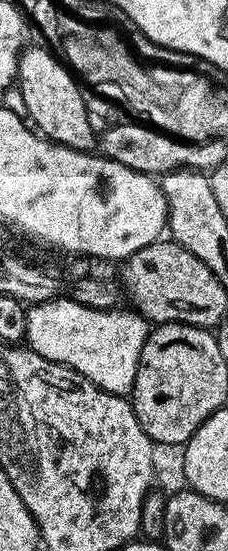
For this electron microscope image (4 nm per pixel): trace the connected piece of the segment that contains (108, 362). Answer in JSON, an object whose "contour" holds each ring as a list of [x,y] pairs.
{"contour":[[[65,295],[33,304],[27,310],[27,348],[60,365],[69,365],[107,393],[131,394],[140,352],[150,325],[135,311],[120,312],[119,308],[91,309],[89,305],[81,305],[73,298],[71,301]]]}

